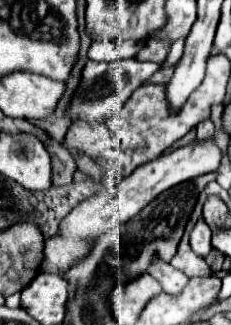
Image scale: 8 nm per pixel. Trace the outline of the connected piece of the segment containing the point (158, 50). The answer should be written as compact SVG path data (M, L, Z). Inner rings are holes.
M150 39L142 51L138 51L136 59L142 59L142 61L156 61L156 63L162 63L166 59L166 53L170 51L170 43L168 41L154 41Z

